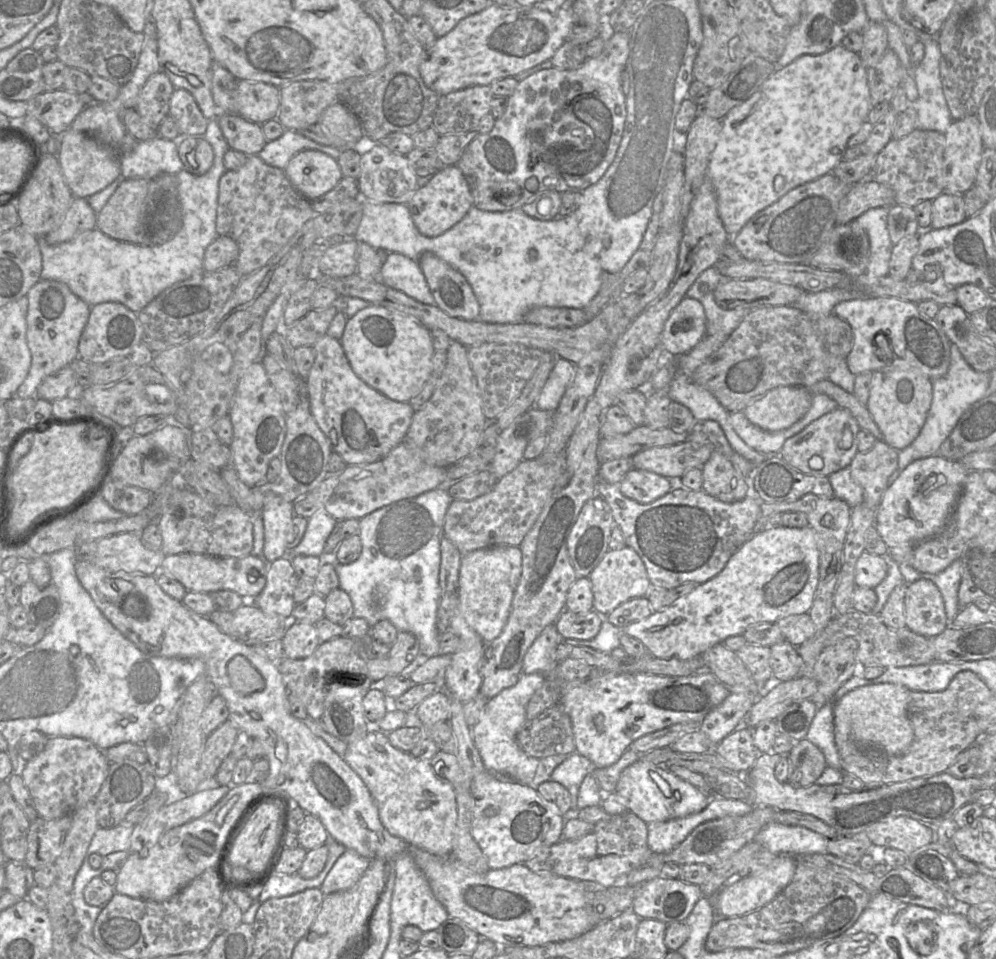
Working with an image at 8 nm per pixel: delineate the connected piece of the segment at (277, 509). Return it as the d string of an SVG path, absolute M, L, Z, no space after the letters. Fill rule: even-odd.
M278 495L266 496L260 515L264 524L263 556L271 563L286 554L287 532L295 516L293 503Z

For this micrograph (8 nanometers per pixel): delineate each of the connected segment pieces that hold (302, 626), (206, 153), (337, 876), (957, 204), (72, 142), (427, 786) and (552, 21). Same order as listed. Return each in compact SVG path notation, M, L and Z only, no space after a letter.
M289 622L281 641L283 656L290 659L309 657L321 644L315 626L300 622Z
M200 135L182 136L178 140L178 153L184 169L192 174L205 174L214 162L211 144Z
M346 849L336 860L319 889L326 896L352 888L368 868L369 863L370 860L353 850Z
M942 194L932 201L930 229L941 229L960 224L967 219L961 195Z
M69 128L62 134L57 156L64 180L74 197L88 198L121 177L119 157L95 137Z
M380 730L368 731L363 737L348 743L344 760L366 785L378 808L379 819L391 835L438 857L449 855L457 821L456 792L449 782L434 773L429 761L416 759L409 752L393 747L387 733Z
M491 3L488 7L483 9L480 12L467 16L466 18L460 20L457 25L447 34L441 37L437 37L436 42L427 49L427 56L420 64L419 70L421 77L424 83L433 91L435 91L439 96L444 96L451 92L465 89L468 87L476 86L476 85L490 85L494 81L499 79L503 79L506 77L514 77L521 72L528 70L538 64L541 64L547 60L550 60L552 56L555 54L557 49L562 46L566 41L567 37L572 29L572 27L576 24L576 20L574 14L571 10L571 7L561 7L556 11L546 11L541 10L535 7L524 7L524 6L500 6Z

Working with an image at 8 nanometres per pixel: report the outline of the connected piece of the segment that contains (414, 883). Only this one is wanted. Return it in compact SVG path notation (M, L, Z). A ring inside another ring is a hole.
M402 854L393 860L395 869L395 884L390 905L390 938L393 941L402 940L402 930L405 926L416 926L423 933L436 931L449 915L443 905L434 896L430 884L413 858Z

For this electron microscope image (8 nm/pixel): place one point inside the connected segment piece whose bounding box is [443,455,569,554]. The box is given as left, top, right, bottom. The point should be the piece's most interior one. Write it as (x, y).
(503, 516)

